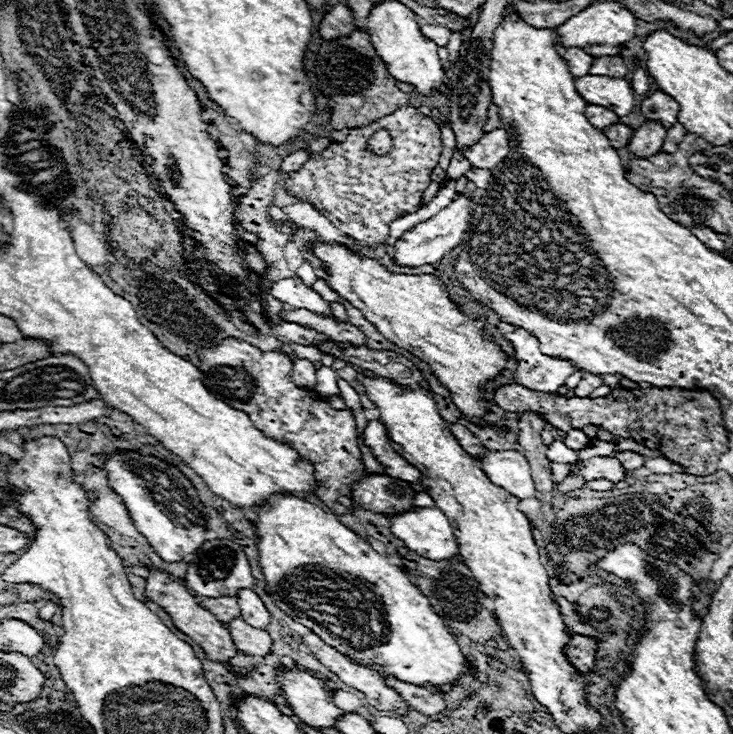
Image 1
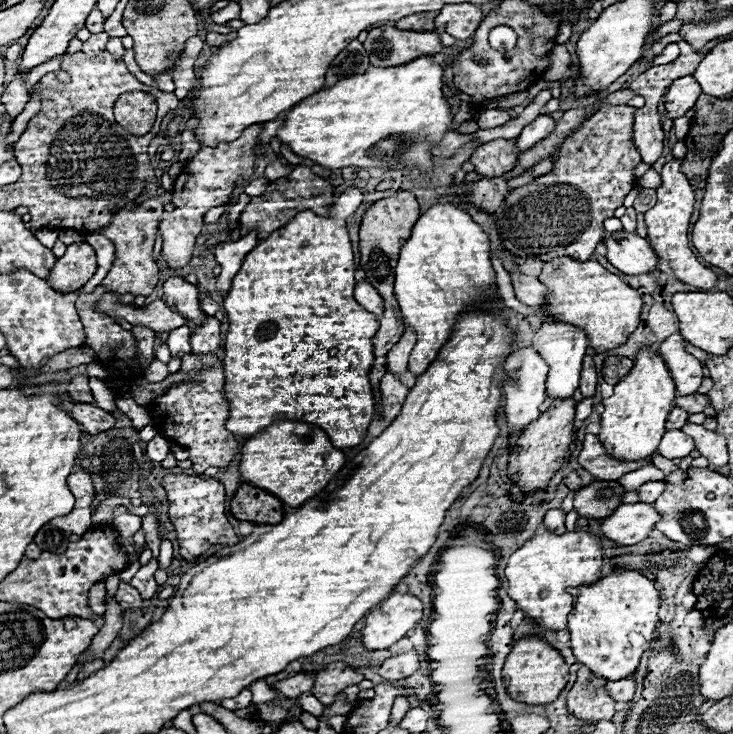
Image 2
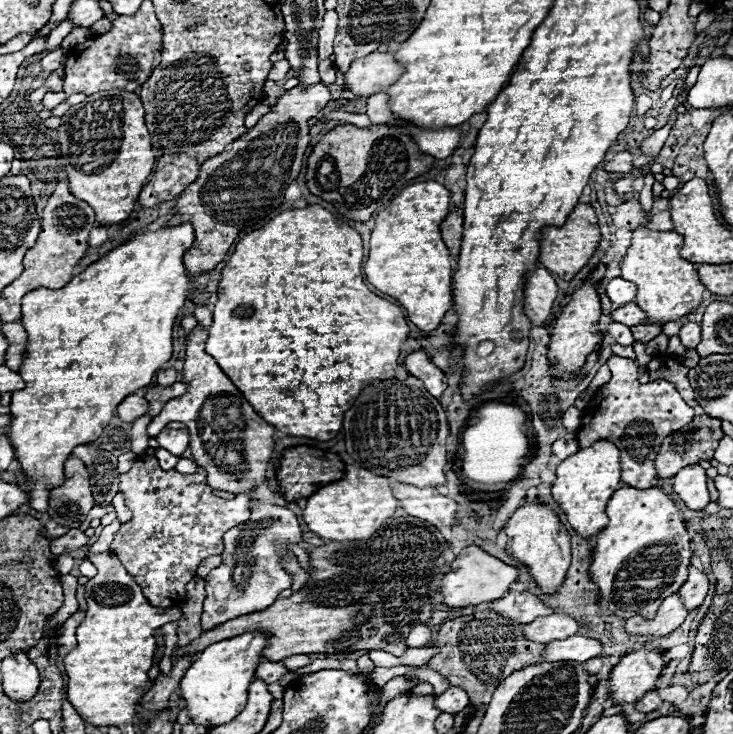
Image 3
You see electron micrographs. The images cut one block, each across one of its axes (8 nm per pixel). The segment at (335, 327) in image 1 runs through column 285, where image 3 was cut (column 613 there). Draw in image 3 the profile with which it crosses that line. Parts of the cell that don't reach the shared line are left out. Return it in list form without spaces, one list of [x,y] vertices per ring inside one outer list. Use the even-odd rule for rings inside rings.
[[[628,302],[628,304],[620,306],[620,308],[616,308],[610,316],[612,316],[612,320],[616,320],[620,324],[626,324],[626,326],[646,322],[646,312],[640,310],[634,302]]]

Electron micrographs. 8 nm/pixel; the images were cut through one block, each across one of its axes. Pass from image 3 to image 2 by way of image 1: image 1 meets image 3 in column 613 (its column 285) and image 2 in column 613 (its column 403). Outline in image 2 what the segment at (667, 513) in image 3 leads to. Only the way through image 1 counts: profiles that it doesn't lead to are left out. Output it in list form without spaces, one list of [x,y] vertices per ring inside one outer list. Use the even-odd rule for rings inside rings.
[[[640,570],[610,572],[594,584],[580,586],[572,614],[568,616],[570,648],[576,660],[606,680],[628,678],[636,672],[640,656],[650,648],[656,630],[660,594],[656,582]]]

